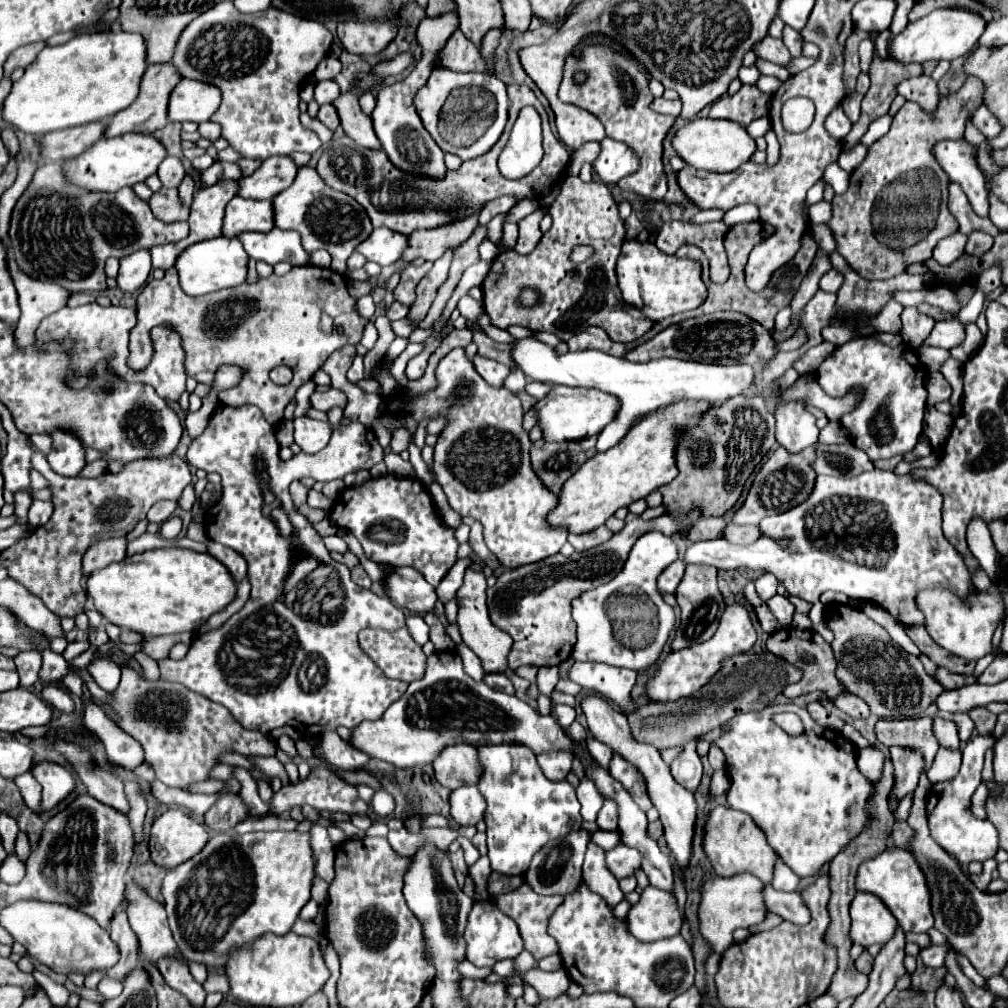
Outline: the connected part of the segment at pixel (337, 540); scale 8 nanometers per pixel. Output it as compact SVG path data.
M328 536L328 538L324 538L324 544L330 552L346 552L348 550L346 542L340 536Z

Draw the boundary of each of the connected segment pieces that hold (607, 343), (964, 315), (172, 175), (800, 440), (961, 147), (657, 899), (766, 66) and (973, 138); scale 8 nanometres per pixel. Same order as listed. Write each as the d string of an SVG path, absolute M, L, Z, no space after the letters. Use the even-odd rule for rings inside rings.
M590 326L586 330L580 330L578 334L574 334L568 340L568 346L570 346L570 350L596 348L596 350L602 350L602 352L610 352L612 356L622 356L626 350L634 348L634 346L628 346L628 344L618 344L618 342L610 340L608 334L598 326Z
M976 290L976 294L972 296L972 300L958 312L958 320L962 320L962 324L970 324L978 318L978 314L982 312L984 308L984 294L980 290Z
M168 156L162 160L158 176L166 188L178 188L184 178L184 164L176 156Z
M770 382L770 402L774 404L774 418L776 418L776 440L788 448L790 452L800 452L810 447L818 440L818 426L816 418L806 410L806 402L798 400L784 400L780 394L786 386Z
M942 140L934 144L934 158L948 174L950 180L958 182L968 196L974 212L982 218L988 216L988 188L982 172L974 162L974 148L966 140Z
M648 886L642 890L640 900L632 904L626 924L632 936L640 942L652 942L676 936L682 926L682 916L676 898L664 890Z
M756 58L756 66L760 68L760 72L762 72L762 74L766 74L766 76L776 76L776 78L778 78L778 80L782 80L782 82L790 76L790 72L788 72L788 70L784 70L782 66L776 66L776 64L766 62L766 60L762 60L762 58Z
M972 117L969 118L966 123L964 137L967 142L973 145L976 149L978 149L980 144L985 140L985 136L972 124Z

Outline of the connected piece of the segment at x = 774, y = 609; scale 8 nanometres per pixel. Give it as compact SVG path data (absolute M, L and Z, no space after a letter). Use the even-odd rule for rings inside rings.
M776 594L768 600L768 608L770 612L776 616L776 620L782 624L782 626L790 626L792 624L792 616L794 616L794 606L788 602L786 596L782 594Z

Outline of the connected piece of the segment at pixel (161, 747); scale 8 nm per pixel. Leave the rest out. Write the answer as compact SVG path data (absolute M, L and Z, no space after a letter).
M122 666L122 680L114 690L110 706L122 718L118 726L144 746L146 762L156 770L158 780L168 786L186 788L190 782L204 780L224 750L234 750L242 756L274 756L276 752L266 734L242 728L224 706L196 696L182 684L146 682L128 666Z

